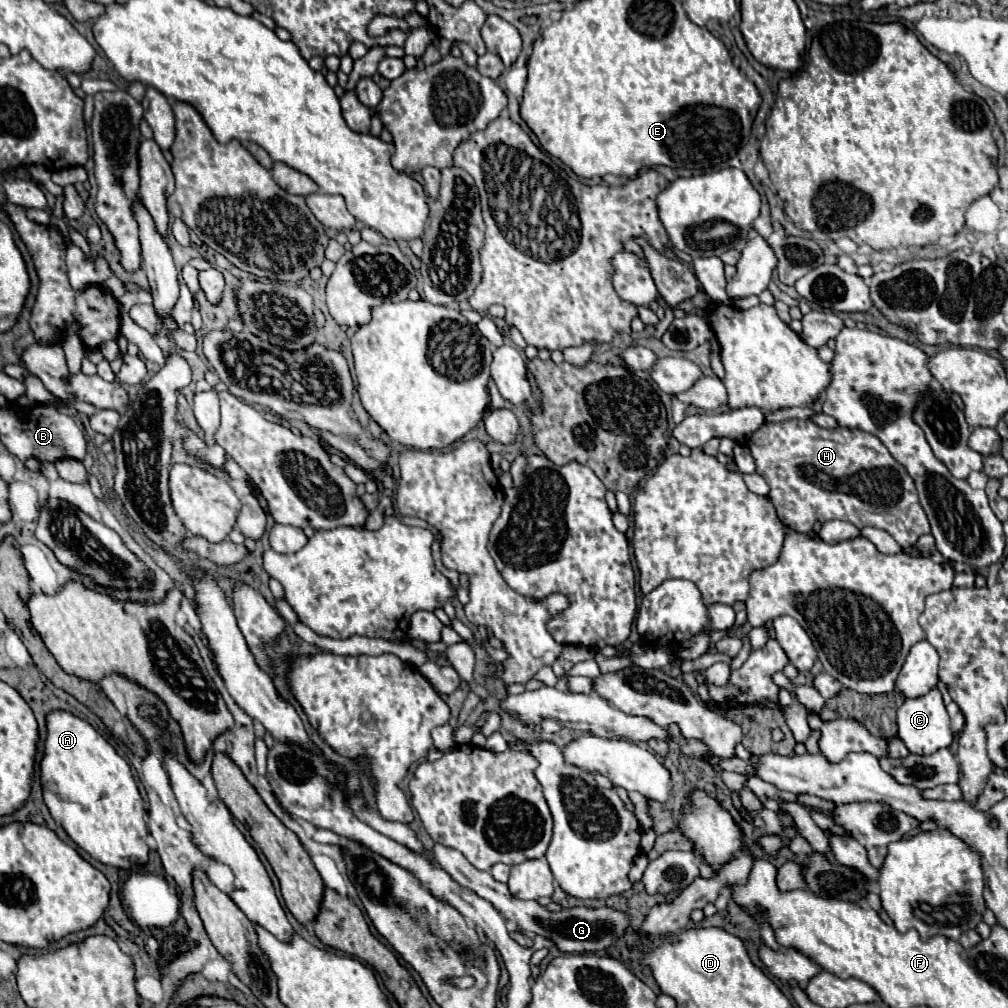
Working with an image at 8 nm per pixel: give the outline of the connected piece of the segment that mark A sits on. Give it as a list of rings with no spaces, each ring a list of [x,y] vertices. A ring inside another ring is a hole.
[[[52,710],[46,716],[46,746],[44,758],[40,762],[40,782],[44,792],[44,802],[66,834],[92,858],[114,868],[130,868],[134,864],[146,864],[148,844],[146,844],[146,822],[142,796],[138,792],[136,780],[128,762],[118,756],[112,744],[102,738],[86,720],[74,716],[70,710]]]

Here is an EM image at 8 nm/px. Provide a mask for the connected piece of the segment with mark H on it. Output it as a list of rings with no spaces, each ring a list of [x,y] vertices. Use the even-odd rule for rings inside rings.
[[[784,420],[774,424],[764,424],[760,430],[752,434],[748,440],[750,454],[756,462],[756,472],[768,482],[770,486],[770,500],[778,512],[780,522],[786,528],[798,532],[810,532],[814,520],[828,522],[828,520],[846,520],[856,524],[858,528],[874,526],[882,528],[902,546],[914,544],[920,536],[930,534],[928,518],[918,502],[918,492],[914,480],[908,476],[906,468],[894,460],[888,448],[872,434],[862,430],[850,428],[820,428],[810,420]],[[896,522],[904,524],[904,530],[896,528]]]

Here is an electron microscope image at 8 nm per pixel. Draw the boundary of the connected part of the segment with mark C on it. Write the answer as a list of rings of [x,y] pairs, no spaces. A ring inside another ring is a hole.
[[[932,688],[928,694],[920,698],[906,700],[898,708],[898,738],[906,744],[906,748],[912,754],[920,754],[920,756],[930,756],[932,752],[940,748],[948,748],[952,744],[954,736],[950,730],[950,718],[948,718],[948,712],[944,708],[938,688]]]

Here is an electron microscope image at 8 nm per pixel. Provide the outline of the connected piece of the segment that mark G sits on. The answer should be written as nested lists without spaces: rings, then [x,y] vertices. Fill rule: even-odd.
[[[436,844],[434,846],[436,852],[436,862],[464,888],[470,888],[472,892],[476,892],[480,898],[488,900],[498,912],[500,916],[504,916],[504,920],[518,924],[518,928],[524,934],[538,934],[544,936],[548,940],[554,942],[554,946],[562,952],[562,954],[584,954],[584,952],[604,952],[610,946],[616,944],[616,940],[620,940],[624,936],[624,932],[632,926],[632,916],[624,910],[612,908],[612,906],[574,906],[574,908],[562,908],[558,912],[552,912],[550,908],[538,904],[536,900],[520,900],[516,896],[512,896],[508,892],[508,886],[502,882],[496,882],[492,878],[490,872],[482,872],[476,870],[458,850],[446,848]]]

